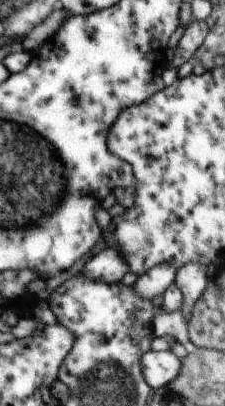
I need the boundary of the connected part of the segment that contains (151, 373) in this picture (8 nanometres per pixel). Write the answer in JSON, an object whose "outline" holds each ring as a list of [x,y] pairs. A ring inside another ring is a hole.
{"outline":[[[171,350],[146,351],[140,362],[143,377],[152,390],[174,380],[182,366],[182,361]]]}

